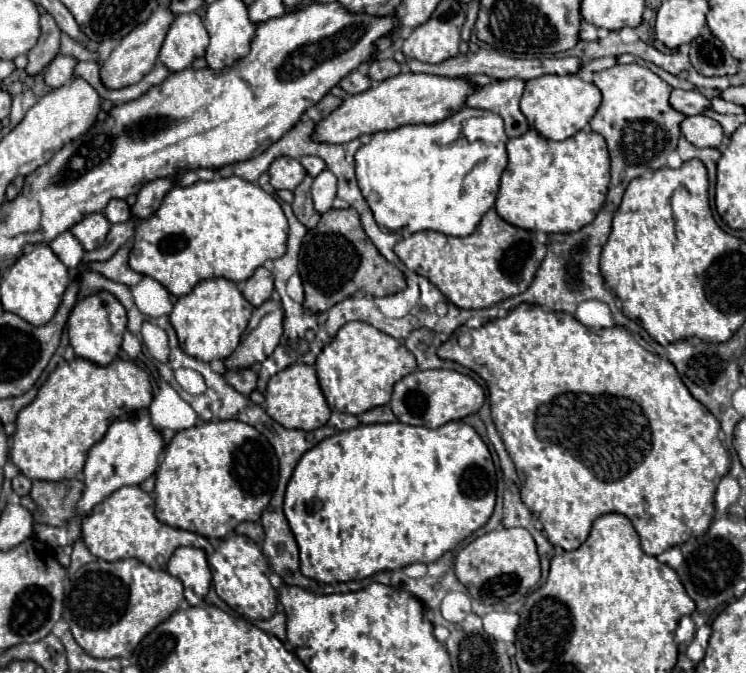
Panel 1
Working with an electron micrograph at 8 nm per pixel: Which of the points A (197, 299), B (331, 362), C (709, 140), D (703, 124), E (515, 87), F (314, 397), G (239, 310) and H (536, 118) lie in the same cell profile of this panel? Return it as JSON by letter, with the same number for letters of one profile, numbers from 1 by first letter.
{"A":1,"B":2,"C":3,"D":3,"E":4,"F":5,"G":1,"H":6}

